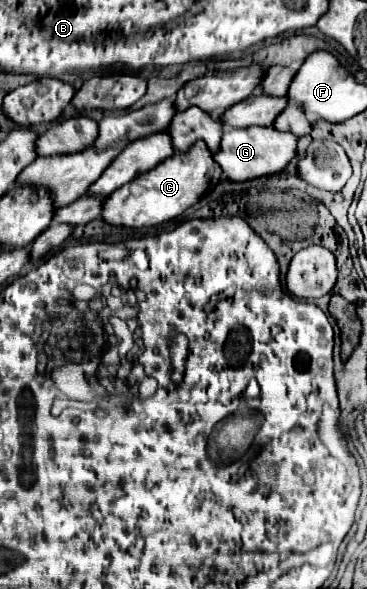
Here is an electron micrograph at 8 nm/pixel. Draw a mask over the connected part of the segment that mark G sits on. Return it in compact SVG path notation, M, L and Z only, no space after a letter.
M229 128L223 132L221 148L213 154L213 160L221 166L223 174L233 182L243 182L267 174L281 172L289 160L295 156L295 142L297 136L289 132L277 132L275 128Z

